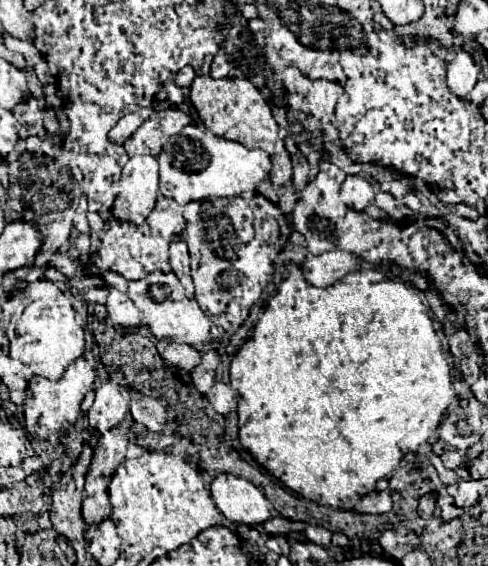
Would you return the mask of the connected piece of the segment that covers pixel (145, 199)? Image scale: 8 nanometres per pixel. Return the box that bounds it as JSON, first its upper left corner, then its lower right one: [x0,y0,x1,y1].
[113,154,157,224]

